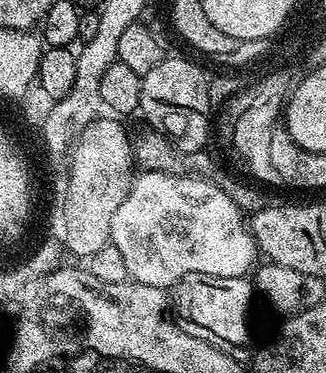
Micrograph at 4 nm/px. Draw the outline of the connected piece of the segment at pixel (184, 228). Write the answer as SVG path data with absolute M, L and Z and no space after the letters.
M142 172L133 182L130 191L126 195L125 202L118 207L115 216L113 217L113 227L110 228L111 240L110 244L117 247L124 256L125 267L128 276L137 282L146 283L150 286L161 287L166 289L174 288L174 285L179 282L187 274L207 274L215 275L217 278L233 278L248 276L256 266L259 259L259 252L256 247L255 238L251 234L250 228L247 226L243 212L238 206L229 199L221 188L217 187L211 181L207 181L202 177L194 175L173 176L165 172Z

